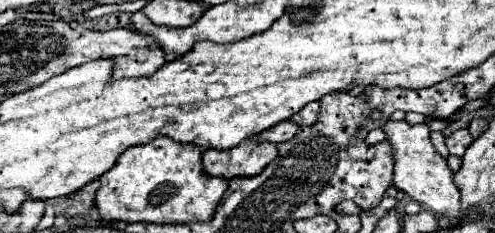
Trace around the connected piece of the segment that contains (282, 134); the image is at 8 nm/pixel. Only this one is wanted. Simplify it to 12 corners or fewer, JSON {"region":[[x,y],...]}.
{"region":[[292,120],[264,130],[264,140],[290,140],[300,128]]}

